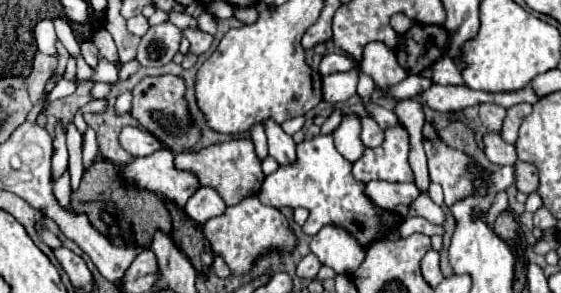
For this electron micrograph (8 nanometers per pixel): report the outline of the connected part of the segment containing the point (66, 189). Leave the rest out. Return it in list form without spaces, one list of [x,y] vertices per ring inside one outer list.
[[[66,172],[58,182],[54,182],[52,194],[54,194],[54,198],[58,200],[58,204],[60,204],[64,210],[68,210],[68,206],[70,206],[70,194],[72,194],[72,190],[70,190],[70,174],[68,174],[68,172]]]

